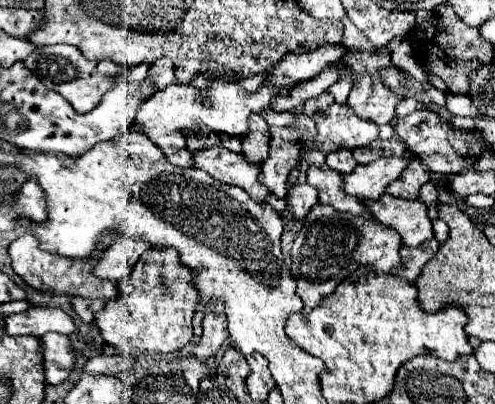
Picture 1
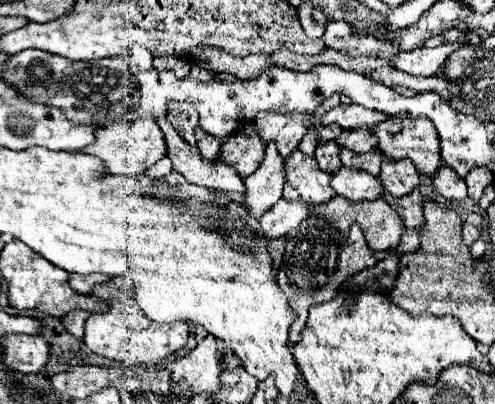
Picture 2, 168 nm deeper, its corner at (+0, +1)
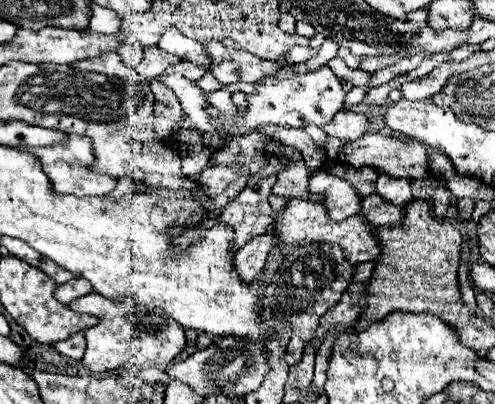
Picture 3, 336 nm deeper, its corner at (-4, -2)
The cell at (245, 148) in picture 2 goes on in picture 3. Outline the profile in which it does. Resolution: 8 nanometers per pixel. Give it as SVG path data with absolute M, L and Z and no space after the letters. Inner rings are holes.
M214 165L196 175L196 179L204 183L204 193L214 199L218 209L222 209L232 197L236 197L242 191L246 181L250 179L250 171L246 167Z

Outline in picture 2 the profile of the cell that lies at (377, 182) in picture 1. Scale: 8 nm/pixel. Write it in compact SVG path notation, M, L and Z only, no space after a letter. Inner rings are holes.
M340 168L332 174L330 180L332 188L338 196L344 196L346 200L376 200L382 194L382 182L380 178L358 170L358 168Z

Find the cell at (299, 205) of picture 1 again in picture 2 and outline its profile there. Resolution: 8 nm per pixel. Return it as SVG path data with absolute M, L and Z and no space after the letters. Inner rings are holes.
M280 200L258 222L260 222L260 232L268 240L272 240L272 238L286 236L292 230L298 230L304 218L308 218L308 204L304 204L302 200L296 202Z

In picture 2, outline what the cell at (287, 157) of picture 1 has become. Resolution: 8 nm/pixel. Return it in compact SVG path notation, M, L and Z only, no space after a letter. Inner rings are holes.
M276 144L266 146L266 156L260 168L244 180L244 200L242 206L250 212L250 216L260 218L276 200L282 198L284 186L284 158L278 154Z

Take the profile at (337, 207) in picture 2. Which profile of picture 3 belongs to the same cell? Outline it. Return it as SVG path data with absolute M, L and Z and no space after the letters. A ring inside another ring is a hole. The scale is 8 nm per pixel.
M304 199L288 201L286 209L276 215L274 227L276 227L276 231L280 231L280 243L286 243L286 245L304 243L304 239L310 241L310 243L314 243L314 241L338 243L340 249L344 251L344 257L350 263L364 263L364 261L380 257L380 253L382 253L380 241L376 241L374 231L368 229L368 223L364 221L364 215L358 213L358 215L352 215L352 217L336 223L328 217L328 209L322 203L316 203L316 201L304 201Z

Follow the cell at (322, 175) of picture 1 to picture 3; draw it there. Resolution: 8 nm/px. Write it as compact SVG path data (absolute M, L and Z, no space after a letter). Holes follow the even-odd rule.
M280 147L280 151L284 151L284 161L288 163L288 167L284 171L278 173L278 181L274 185L274 195L282 195L286 199L308 199L308 201L322 201L324 195L314 195L308 189L308 181L310 181L310 171L302 159L302 155L292 149L292 147Z

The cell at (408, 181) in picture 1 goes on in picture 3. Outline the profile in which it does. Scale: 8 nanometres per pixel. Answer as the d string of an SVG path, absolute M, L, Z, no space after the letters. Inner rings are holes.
M380 173L380 177L378 177L376 193L394 205L406 205L408 201L412 201L410 179L396 179L396 177L390 177L384 173Z

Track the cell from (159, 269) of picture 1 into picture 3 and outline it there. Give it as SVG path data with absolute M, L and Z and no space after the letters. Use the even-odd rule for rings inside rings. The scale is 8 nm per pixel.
M90 293L74 299L70 307L78 313L90 313L100 319L98 325L86 331L86 351L82 357L82 363L94 373L114 371L114 375L135 375L154 367L164 369L186 347L184 329L178 323L162 321L158 315L148 315L146 307L134 305L132 301L114 303L100 293Z

